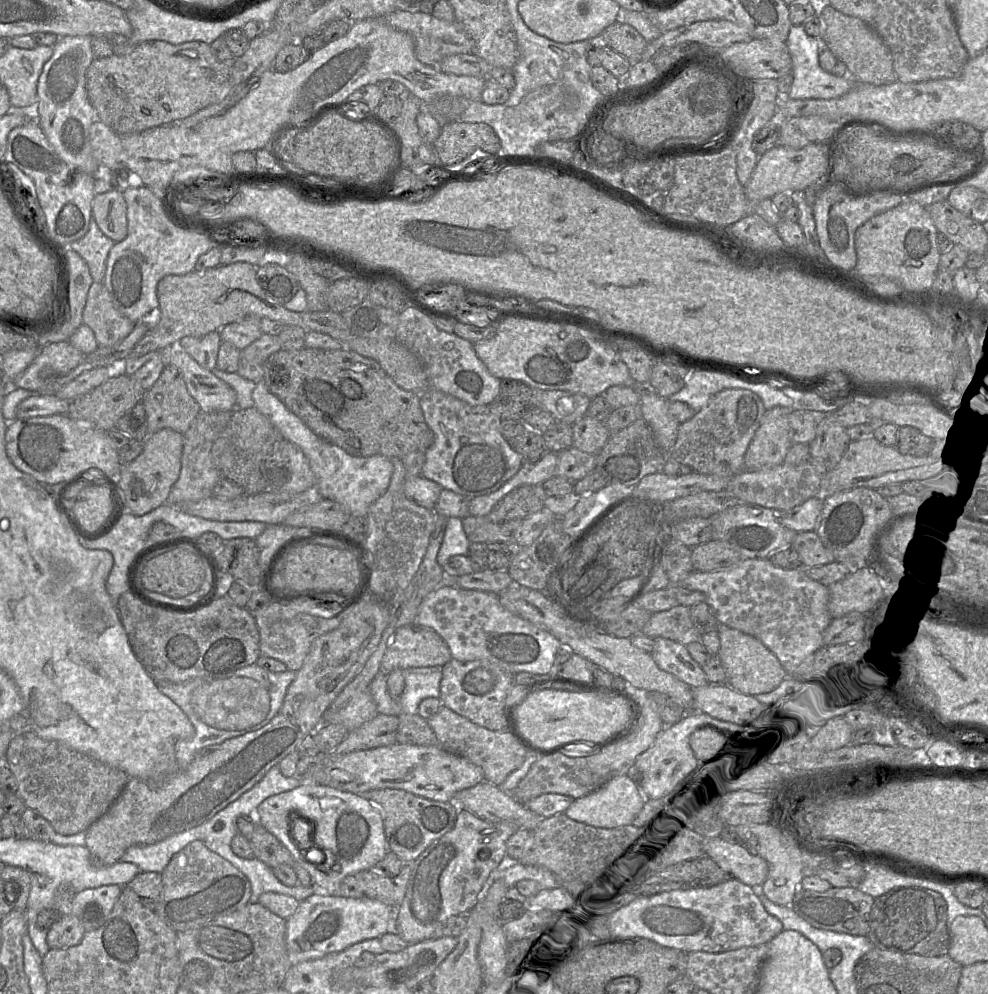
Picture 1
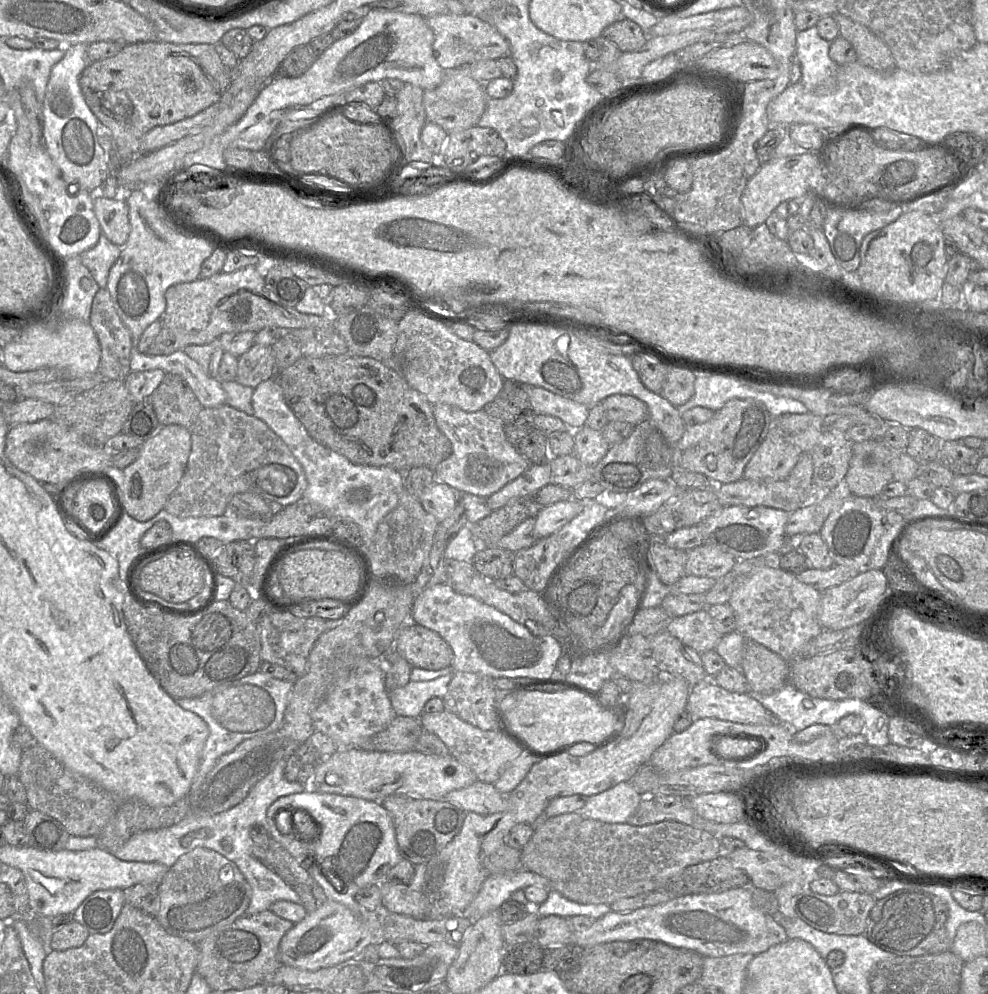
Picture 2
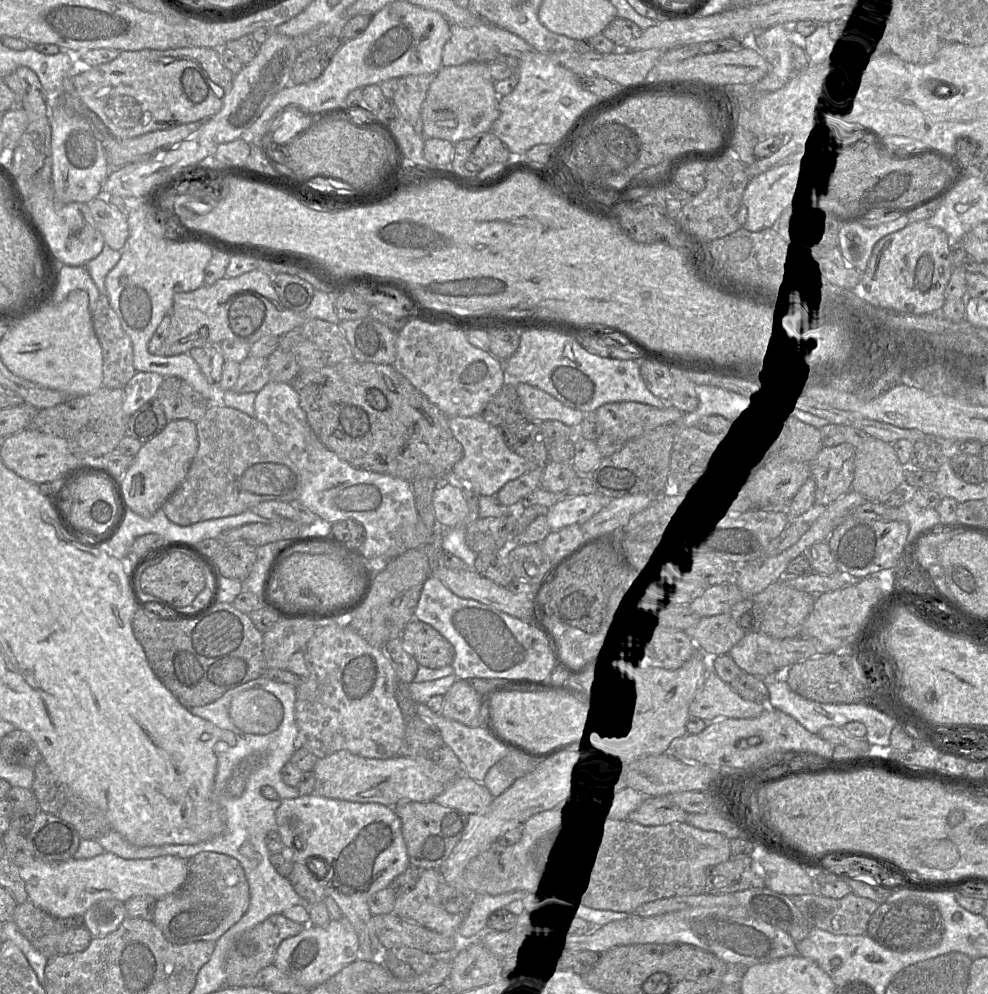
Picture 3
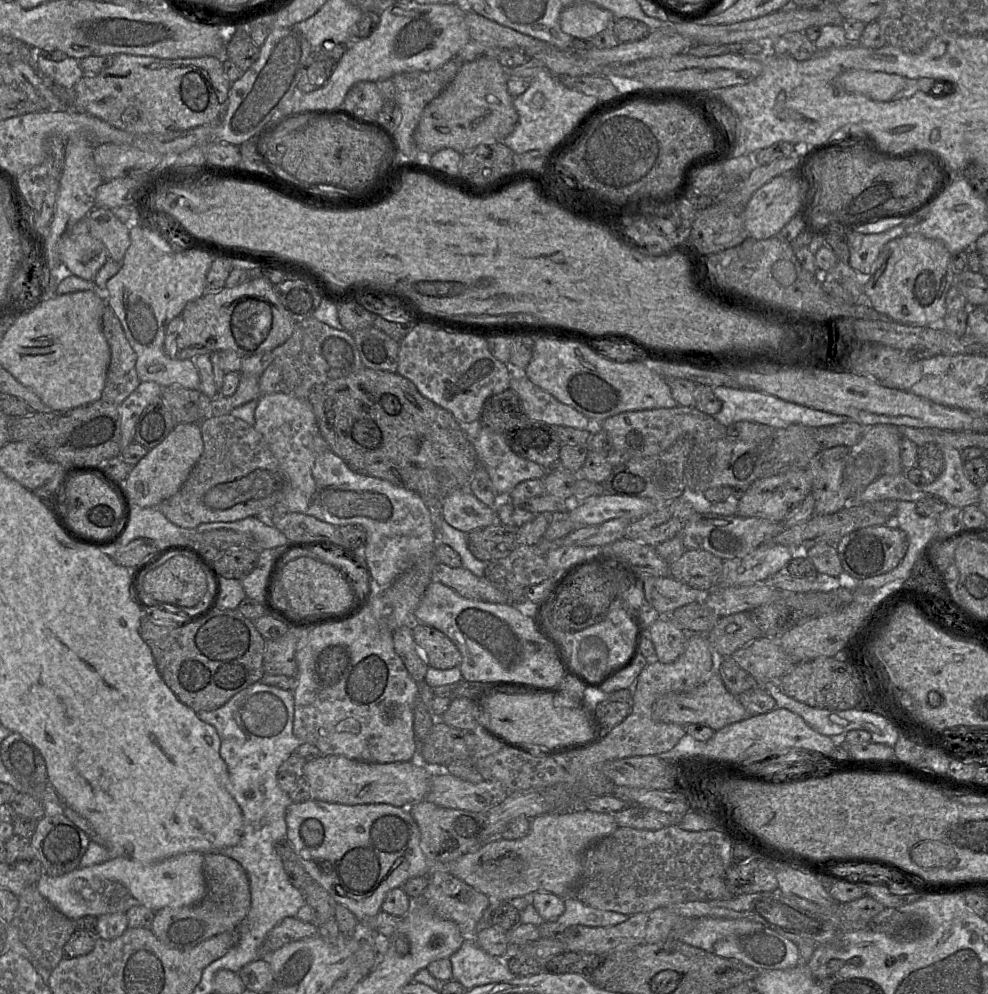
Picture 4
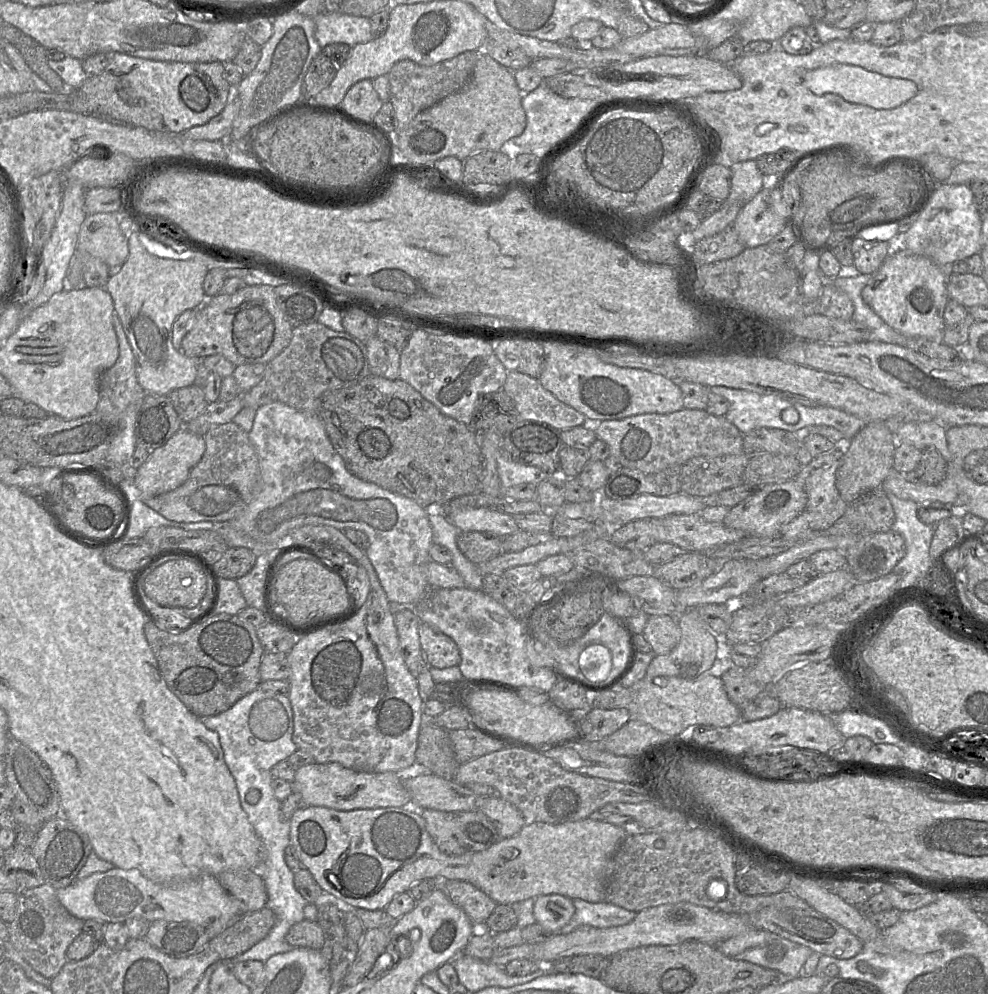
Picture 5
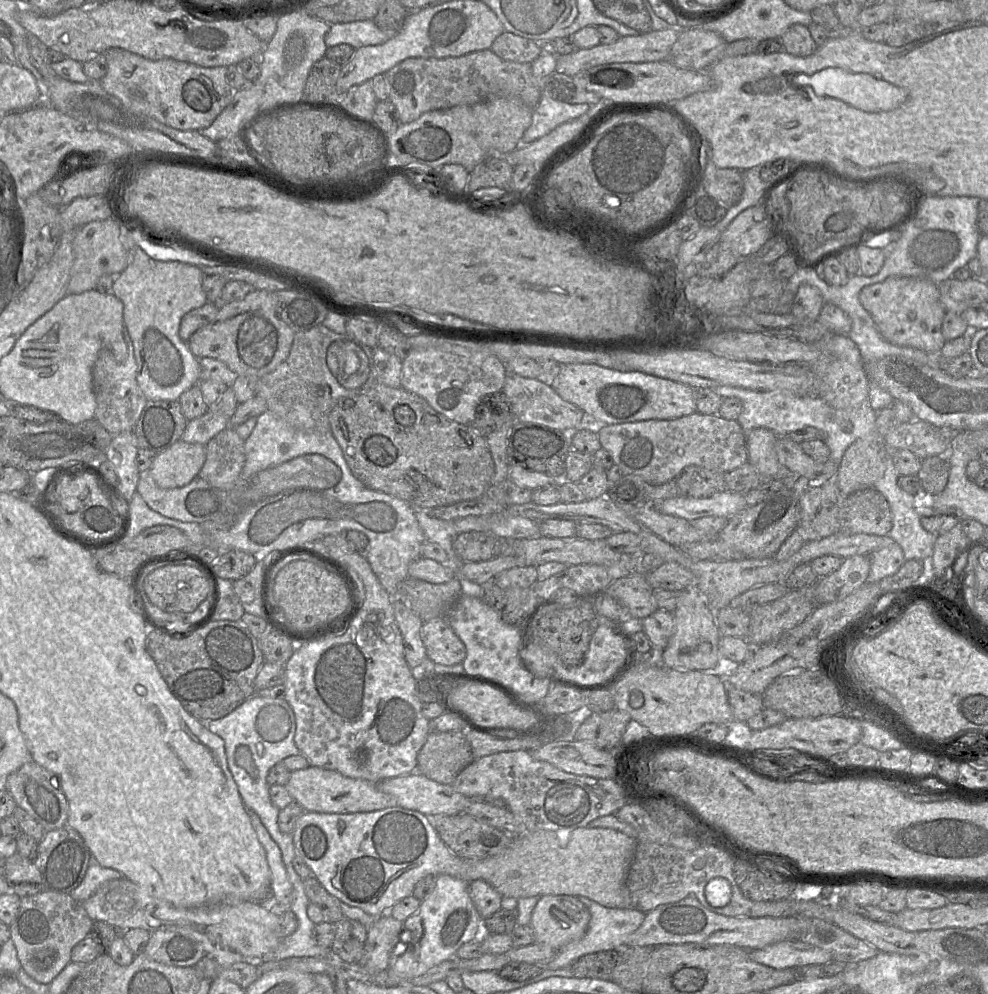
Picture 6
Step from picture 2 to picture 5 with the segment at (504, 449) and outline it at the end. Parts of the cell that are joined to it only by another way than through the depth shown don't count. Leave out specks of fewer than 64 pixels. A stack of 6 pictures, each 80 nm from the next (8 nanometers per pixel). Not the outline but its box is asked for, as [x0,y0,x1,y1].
[497,446,549,489]

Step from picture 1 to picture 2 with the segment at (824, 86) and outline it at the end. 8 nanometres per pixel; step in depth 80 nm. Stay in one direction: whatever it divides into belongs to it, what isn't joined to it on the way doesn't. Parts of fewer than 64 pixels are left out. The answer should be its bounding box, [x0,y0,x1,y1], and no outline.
[795,28,839,90]

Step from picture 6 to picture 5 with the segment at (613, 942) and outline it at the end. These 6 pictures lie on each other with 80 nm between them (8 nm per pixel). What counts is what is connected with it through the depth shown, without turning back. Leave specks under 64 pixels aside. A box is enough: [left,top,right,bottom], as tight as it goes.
[557,899,637,934]

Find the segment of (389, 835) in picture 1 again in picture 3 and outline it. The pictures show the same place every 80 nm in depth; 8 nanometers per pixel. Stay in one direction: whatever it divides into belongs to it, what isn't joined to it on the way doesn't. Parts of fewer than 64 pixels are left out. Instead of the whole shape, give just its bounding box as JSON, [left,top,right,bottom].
[393,801,469,869]

